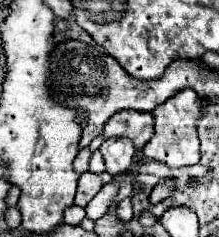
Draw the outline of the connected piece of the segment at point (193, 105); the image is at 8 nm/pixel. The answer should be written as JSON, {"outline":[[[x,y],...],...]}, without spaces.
{"outline":[[[183,88],[177,94],[173,94],[171,98],[167,98],[167,102],[155,106],[155,110],[153,110],[155,134],[143,148],[145,158],[159,160],[171,168],[193,166],[199,162],[199,138],[195,134],[195,122],[199,120],[199,114],[201,114],[199,102],[201,100],[197,98],[195,90]]]}

